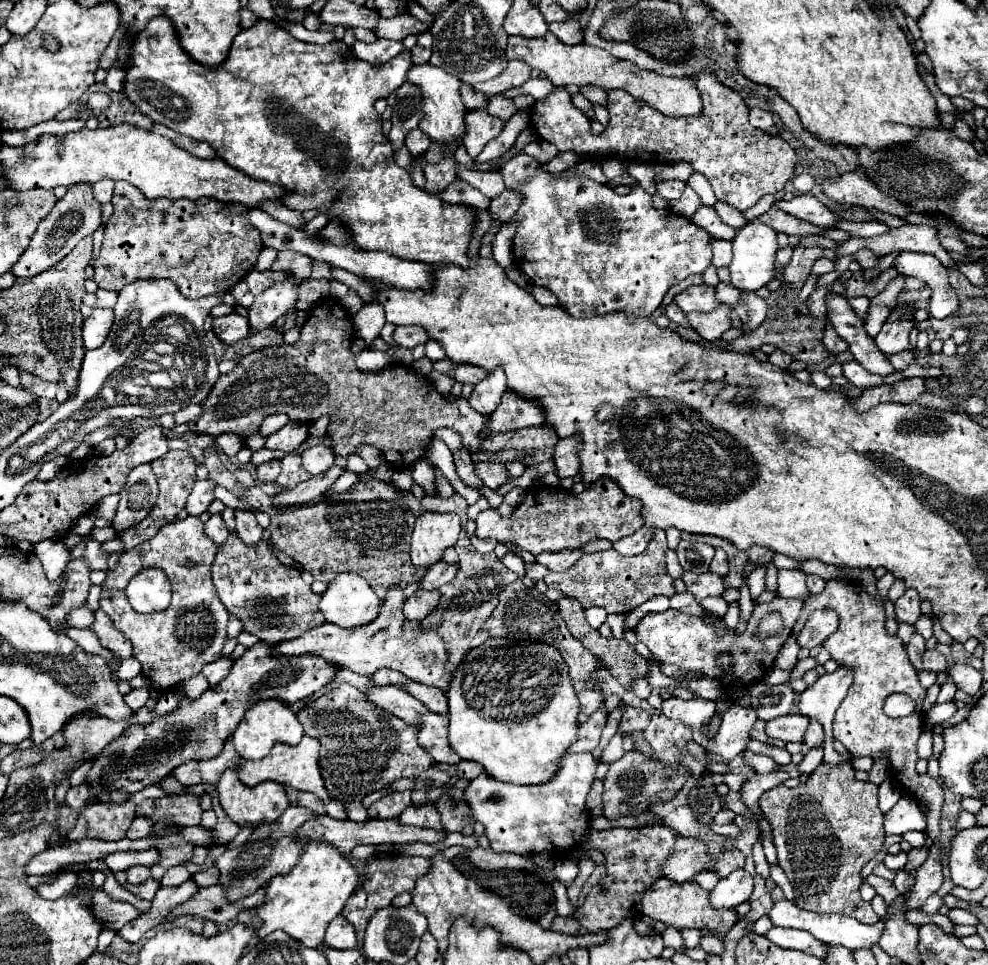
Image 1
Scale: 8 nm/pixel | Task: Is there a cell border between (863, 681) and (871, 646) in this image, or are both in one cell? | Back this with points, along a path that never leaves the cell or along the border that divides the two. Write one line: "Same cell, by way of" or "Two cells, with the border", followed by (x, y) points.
Same cell, by way of (871, 670), (865, 658)

